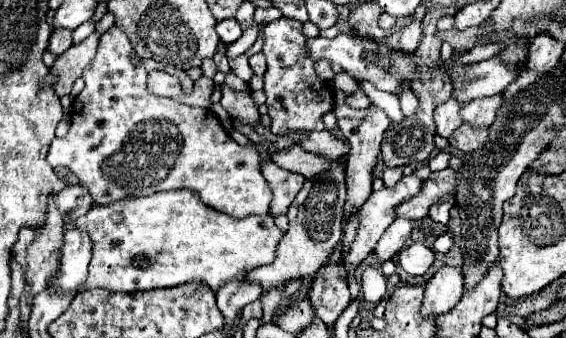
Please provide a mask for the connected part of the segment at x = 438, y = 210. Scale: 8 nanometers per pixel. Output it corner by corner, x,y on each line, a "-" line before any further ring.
442,200
442,202
436,202
436,204
430,208
430,218
432,218
434,222
448,224
448,212
450,212
452,206
454,206
454,200

